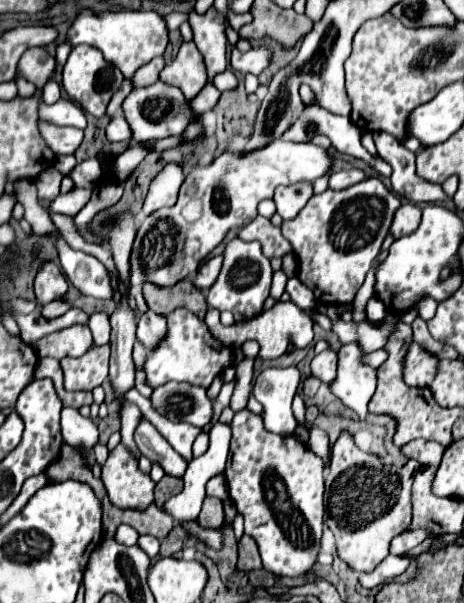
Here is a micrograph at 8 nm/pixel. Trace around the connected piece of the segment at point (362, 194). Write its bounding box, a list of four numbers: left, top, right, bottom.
[282,177,400,303]

